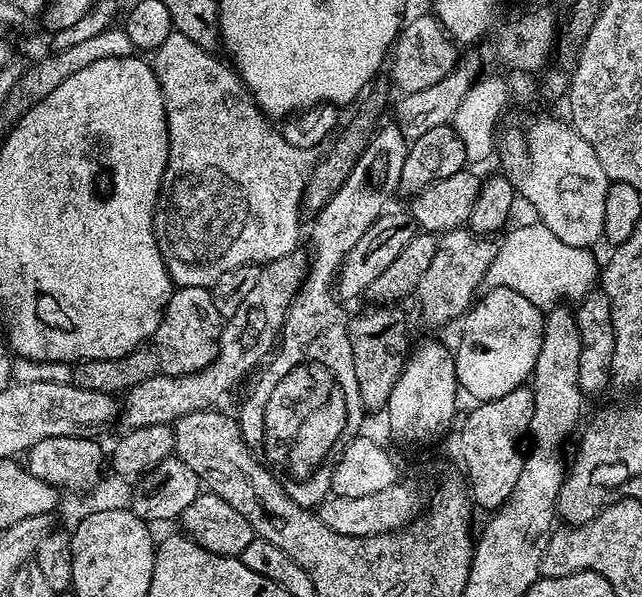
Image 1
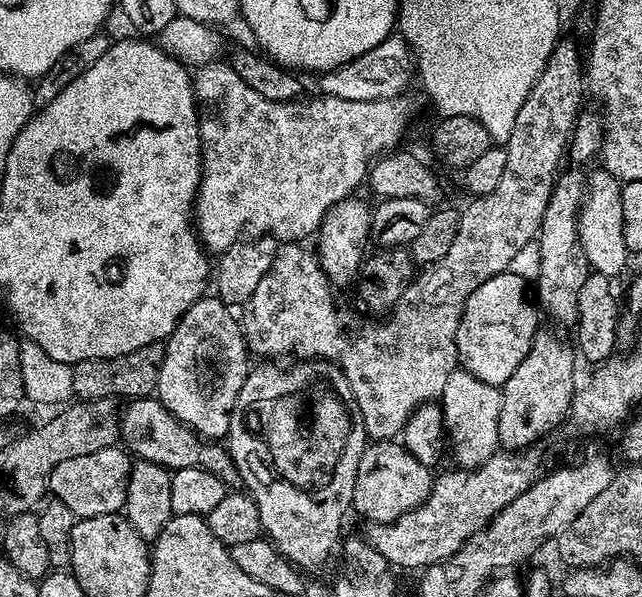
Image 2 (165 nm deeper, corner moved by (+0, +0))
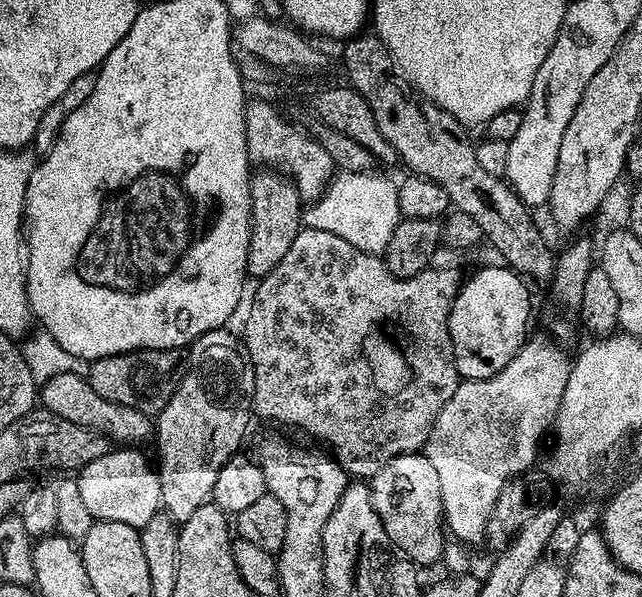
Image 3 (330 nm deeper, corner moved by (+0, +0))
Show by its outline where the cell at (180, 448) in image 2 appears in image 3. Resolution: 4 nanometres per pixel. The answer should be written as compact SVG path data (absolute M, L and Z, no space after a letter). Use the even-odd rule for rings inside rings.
M58 374L39 385L38 400L43 411L52 412L58 418L66 418L78 426L93 428L95 432L102 433L109 441L120 446L140 446L154 432L153 417L147 416L141 408L122 406L94 394L94 386L90 386L87 378L78 374Z

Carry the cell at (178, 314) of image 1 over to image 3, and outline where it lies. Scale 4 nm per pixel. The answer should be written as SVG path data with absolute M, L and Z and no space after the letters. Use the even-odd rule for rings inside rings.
M227 327L215 328L206 334L202 334L187 349L188 355L188 373L179 377L174 394L170 398L170 402L166 402L166 406L155 417L154 420L154 441L156 440L156 448L160 451L160 464L158 463L158 471L160 474L160 503L163 511L168 517L177 522L183 522L190 518L190 514L194 514L194 510L198 510L198 506L209 503L212 500L212 490L216 485L218 469L241 451L240 443L244 440L244 435L248 432L248 419L253 419L254 409L252 407L252 399L254 398L254 366L248 361L248 357L242 347L242 340L239 335L236 336L232 332L228 332Z

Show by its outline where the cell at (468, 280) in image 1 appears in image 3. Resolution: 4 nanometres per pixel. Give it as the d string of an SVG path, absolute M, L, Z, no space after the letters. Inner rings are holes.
M301 227L294 238L290 250L286 250L282 262L270 270L259 281L256 293L252 296L252 305L248 308L248 317L244 320L242 331L242 347L248 361L254 366L254 398L252 407L257 417L273 420L276 424L285 424L288 428L297 428L327 448L334 459L343 466L352 478L371 478L378 474L391 459L399 455L419 453L428 440L430 430L442 414L442 406L450 402L454 390L459 386L461 377L456 369L456 359L450 338L450 310L457 294L460 293L462 275L456 268L436 268L429 266L413 276L395 276L388 265L377 253L358 250L358 246L350 246L346 238L338 238L338 234L326 234L326 230L314 230Z

